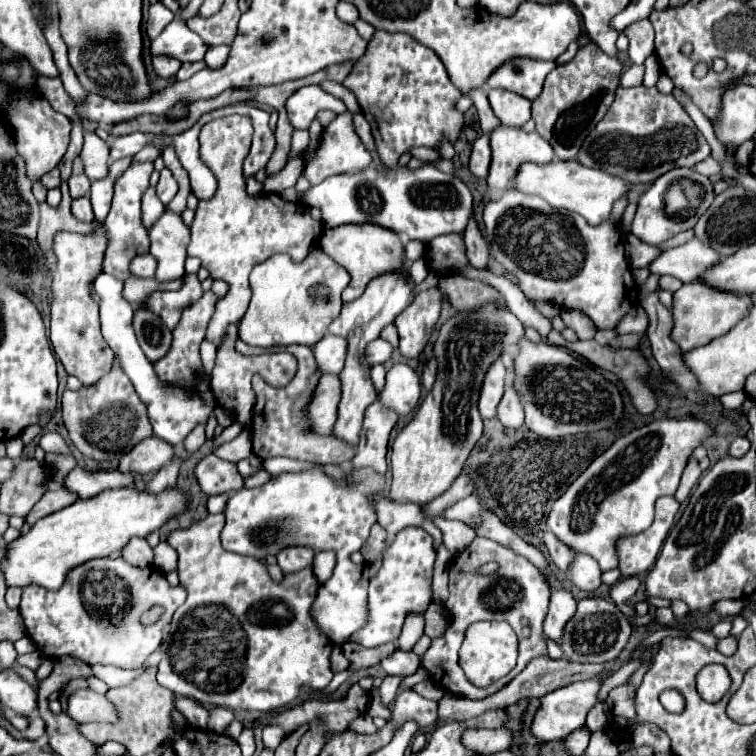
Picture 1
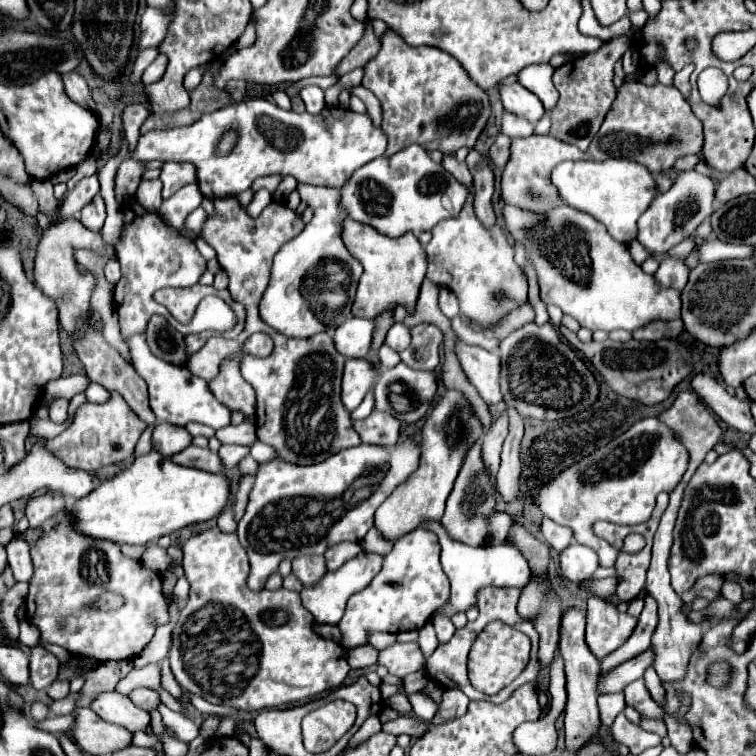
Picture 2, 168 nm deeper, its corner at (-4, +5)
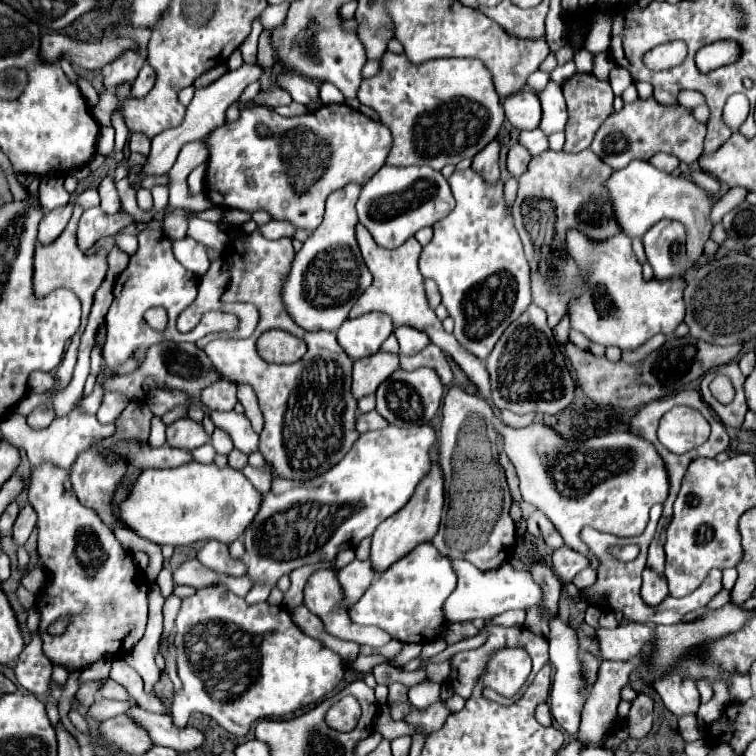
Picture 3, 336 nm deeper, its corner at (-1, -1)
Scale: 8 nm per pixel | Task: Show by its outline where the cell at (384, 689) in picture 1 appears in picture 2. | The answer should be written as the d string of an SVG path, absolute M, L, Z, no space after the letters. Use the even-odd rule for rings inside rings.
M370 715L366 721L364 721L364 725L354 733L354 737L350 739L350 743L348 745L354 745L354 743L362 743L362 741L366 741L370 735L374 735L374 733L378 733L380 731L380 717L378 715Z

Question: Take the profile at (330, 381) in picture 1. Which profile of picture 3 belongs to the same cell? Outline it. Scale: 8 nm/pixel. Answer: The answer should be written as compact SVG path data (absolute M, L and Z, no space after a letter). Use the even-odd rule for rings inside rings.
M377 351L371 357L357 359L353 365L353 395L359 399L375 393L379 383L383 383L395 369L399 369L399 353Z

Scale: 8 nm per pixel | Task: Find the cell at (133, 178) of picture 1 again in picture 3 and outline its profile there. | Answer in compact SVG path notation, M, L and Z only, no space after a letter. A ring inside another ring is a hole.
M149 229L141 231L139 233L139 249L137 249L135 255L131 255L127 269L119 275L119 279L113 287L113 303L111 303L107 319L105 319L107 321L107 343L105 343L105 349L103 349L103 357L105 357L107 365L111 369L117 369L137 349L149 349L151 345L155 345L159 341L175 341L175 343L189 341L189 343L195 343L197 339L205 337L207 333L217 333L217 331L231 333L231 331L235 331L237 317L233 317L229 313L205 313L201 323L193 331L179 333L177 327L175 327L177 315L185 307L189 307L195 301L195 297L197 297L195 273L187 271L175 259L175 255L171 251L171 241L167 239L167 235L163 235L163 231L149 231ZM151 287L155 287L155 289L151 289ZM153 305L161 305L169 313L169 325L163 333L153 331L143 319L143 313Z

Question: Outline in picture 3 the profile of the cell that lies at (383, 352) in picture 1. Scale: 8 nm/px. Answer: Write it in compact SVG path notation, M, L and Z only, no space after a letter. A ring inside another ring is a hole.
M399 327L399 329L395 329L395 335L399 339L403 355L415 355L431 343L427 333L413 329L413 327Z

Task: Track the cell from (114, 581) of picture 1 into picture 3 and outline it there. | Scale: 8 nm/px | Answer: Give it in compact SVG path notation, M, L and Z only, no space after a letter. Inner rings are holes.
M41 463L31 471L29 487L27 487L27 499L31 507L37 511L37 529L39 529L39 557L49 573L49 583L41 593L41 599L37 603L41 621L39 629L41 635L45 635L45 655L55 665L65 665L73 669L85 669L89 663L95 663L97 659L115 659L115 655L121 659L125 657L131 647L143 637L145 625L147 625L147 579L143 571L131 561L131 555L121 547L117 537L113 535L113 529L109 529L97 515L97 511L83 507L77 497L71 491L65 491L63 483L69 477L69 471L53 465L53 463ZM67 617L69 625L61 635L49 635L47 627Z

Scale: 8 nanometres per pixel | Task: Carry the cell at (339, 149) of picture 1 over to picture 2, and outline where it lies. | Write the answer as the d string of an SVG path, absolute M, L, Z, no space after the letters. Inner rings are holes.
M252 97L208 113L188 127L148 131L138 137L132 157L138 161L160 159L194 163L202 195L218 199L238 195L246 191L254 179L274 173L282 177L292 175L300 183L340 187L360 165L384 155L384 149L386 137L382 129L372 127L366 115L352 113L350 109L334 109L320 115L298 115L294 111L282 111L276 103L262 97ZM226 129L238 129L240 141L234 151L218 157L214 155L214 147Z

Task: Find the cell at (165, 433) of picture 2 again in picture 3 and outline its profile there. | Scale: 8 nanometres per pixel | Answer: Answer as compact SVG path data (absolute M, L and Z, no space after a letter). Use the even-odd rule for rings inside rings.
M183 417L177 419L167 427L167 445L179 447L179 449L195 449L199 445L205 445L211 437L205 433L201 423L193 423L193 419Z

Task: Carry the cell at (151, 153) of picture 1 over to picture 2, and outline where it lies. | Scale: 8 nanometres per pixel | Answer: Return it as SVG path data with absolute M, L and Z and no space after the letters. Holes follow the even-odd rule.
M124 159L122 161L122 165L116 173L116 199L120 203L134 197L138 185L142 181L144 171L146 171L146 167L142 161L136 161L136 159Z

